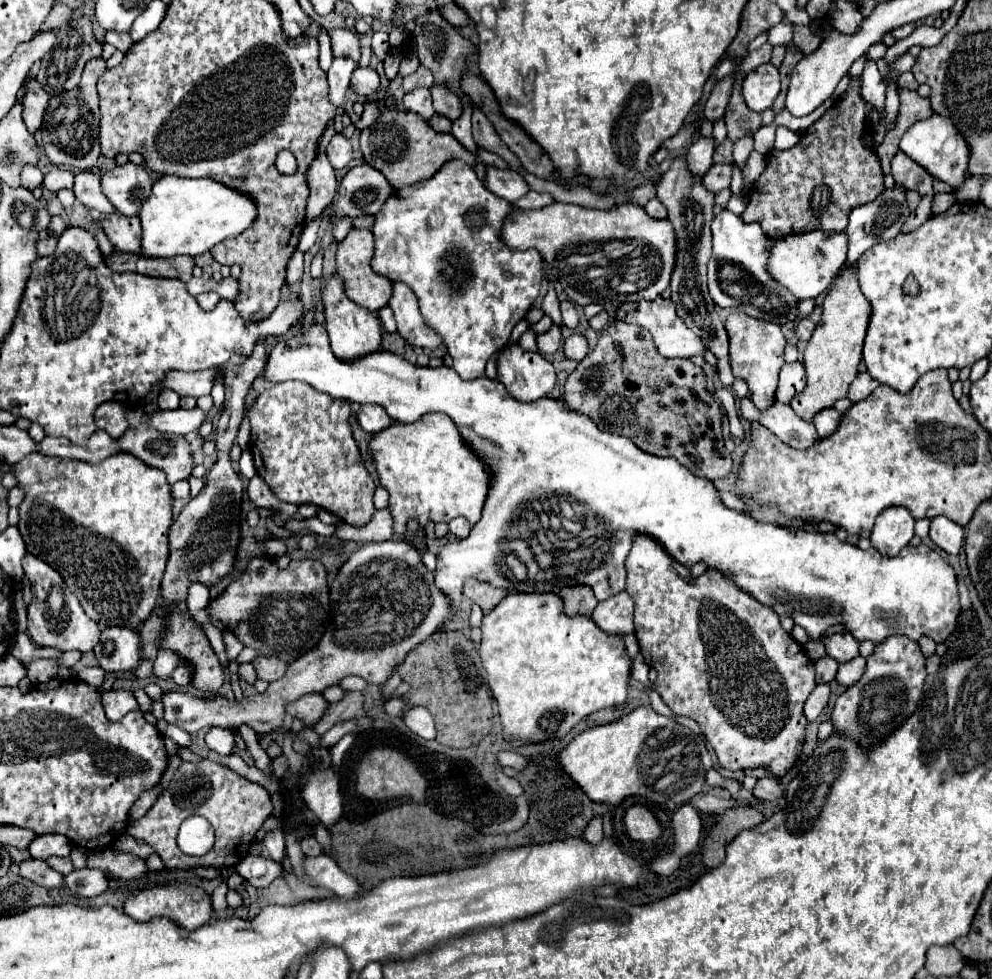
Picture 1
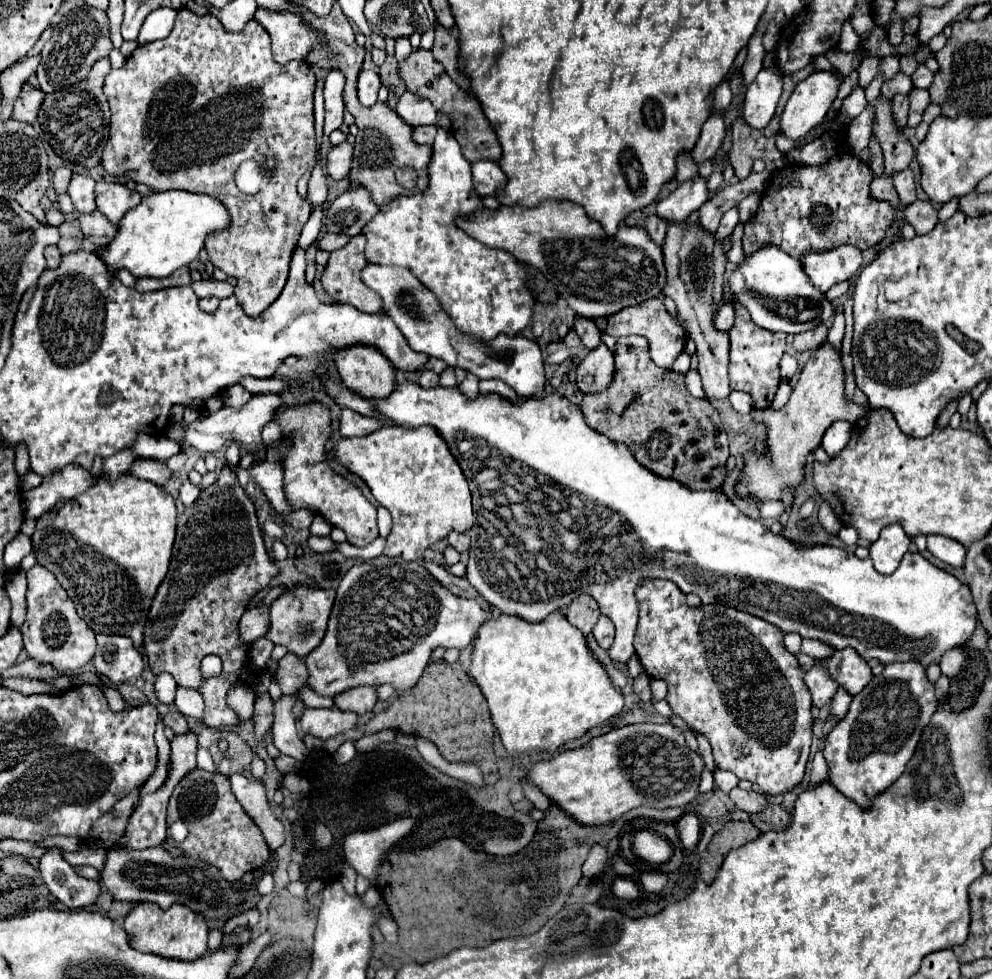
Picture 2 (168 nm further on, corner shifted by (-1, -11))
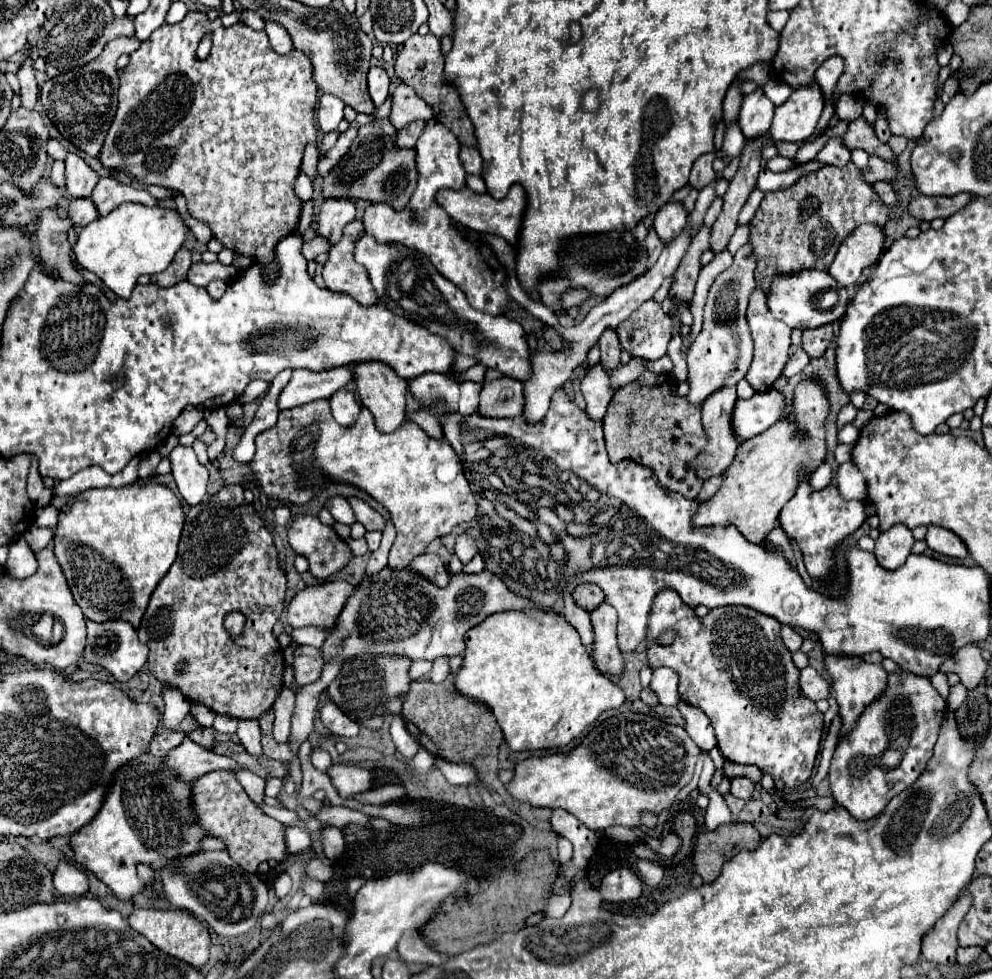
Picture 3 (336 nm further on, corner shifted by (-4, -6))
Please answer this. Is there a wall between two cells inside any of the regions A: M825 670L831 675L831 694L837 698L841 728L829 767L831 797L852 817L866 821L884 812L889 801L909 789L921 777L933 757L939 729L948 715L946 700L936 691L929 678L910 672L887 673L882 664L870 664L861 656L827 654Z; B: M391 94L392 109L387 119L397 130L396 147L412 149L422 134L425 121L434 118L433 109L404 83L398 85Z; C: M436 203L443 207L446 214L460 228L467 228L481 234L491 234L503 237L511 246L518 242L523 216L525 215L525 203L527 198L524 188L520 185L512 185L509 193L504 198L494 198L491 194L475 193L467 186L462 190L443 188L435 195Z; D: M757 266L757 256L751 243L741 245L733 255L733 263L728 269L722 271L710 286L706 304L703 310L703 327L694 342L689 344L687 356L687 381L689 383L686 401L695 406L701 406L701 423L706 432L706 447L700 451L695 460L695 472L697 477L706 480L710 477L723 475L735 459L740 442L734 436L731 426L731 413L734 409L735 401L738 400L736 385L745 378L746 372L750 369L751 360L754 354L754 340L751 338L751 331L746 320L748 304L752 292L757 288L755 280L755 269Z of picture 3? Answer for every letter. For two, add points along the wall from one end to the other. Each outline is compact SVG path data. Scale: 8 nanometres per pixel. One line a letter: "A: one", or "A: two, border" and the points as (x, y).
A: two, border (889, 674), (886, 688), (882, 694), (858, 716), (855, 727), (847, 735), (839, 739)
B: two, border (424, 122), (421, 119), (417, 119), (406, 123), (397, 130)
C: one
D: two, border (734, 386), (718, 388), (700, 405)

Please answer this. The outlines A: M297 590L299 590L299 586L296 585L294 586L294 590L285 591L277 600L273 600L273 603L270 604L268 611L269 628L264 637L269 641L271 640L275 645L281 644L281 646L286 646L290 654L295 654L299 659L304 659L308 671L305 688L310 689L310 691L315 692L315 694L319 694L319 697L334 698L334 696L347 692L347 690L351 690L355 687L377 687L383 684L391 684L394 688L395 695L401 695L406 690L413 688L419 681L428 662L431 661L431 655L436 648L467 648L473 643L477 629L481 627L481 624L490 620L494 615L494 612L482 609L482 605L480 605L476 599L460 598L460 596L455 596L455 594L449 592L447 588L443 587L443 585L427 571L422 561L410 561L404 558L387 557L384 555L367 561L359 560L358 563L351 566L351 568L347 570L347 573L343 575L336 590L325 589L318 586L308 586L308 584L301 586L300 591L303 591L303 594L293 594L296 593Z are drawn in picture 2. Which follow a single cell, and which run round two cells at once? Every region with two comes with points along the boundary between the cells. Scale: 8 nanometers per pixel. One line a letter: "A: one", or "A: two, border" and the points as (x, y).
A: two, border (336, 590), (322, 640), (304, 659)

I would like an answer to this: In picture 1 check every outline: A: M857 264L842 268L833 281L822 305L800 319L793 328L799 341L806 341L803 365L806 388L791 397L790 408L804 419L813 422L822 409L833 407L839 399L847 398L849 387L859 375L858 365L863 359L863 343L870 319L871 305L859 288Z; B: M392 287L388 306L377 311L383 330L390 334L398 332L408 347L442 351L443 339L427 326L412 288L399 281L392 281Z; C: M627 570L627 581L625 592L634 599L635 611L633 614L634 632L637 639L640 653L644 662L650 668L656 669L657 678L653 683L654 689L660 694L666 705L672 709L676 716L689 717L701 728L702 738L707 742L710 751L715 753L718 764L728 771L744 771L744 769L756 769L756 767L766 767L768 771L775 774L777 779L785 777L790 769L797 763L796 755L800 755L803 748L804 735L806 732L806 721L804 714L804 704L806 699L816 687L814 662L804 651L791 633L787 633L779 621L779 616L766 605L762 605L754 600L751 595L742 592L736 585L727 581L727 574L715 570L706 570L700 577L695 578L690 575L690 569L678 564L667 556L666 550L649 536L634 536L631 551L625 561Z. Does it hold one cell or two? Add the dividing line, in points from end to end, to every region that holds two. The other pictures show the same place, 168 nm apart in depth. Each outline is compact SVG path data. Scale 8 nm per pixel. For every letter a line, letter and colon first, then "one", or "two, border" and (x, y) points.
A: two, border (821, 306), (821, 316), (811, 337), (806, 341)
B: two, border (387, 307), (392, 311), (397, 331)
C: one

